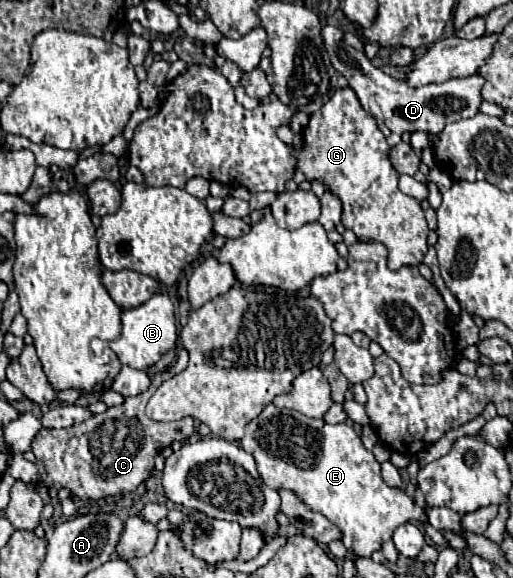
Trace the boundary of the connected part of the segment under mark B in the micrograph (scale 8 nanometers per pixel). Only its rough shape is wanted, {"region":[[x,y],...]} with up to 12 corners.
{"region":[[156,293],[122,313],[108,347],[146,369],[178,339],[174,305]]}

